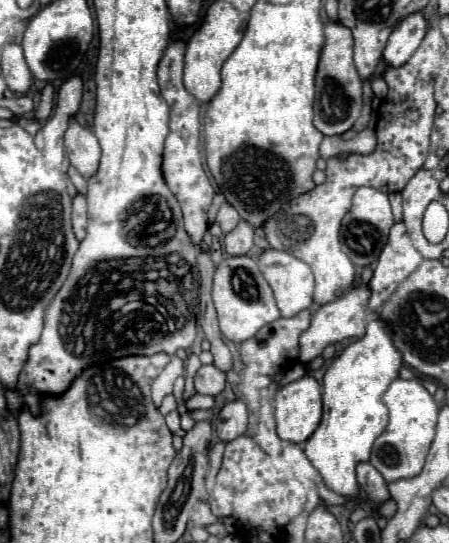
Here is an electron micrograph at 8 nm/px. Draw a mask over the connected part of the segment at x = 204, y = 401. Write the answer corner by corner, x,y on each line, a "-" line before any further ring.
195,393
187,399
187,409
211,409
211,407
213,407
213,397

